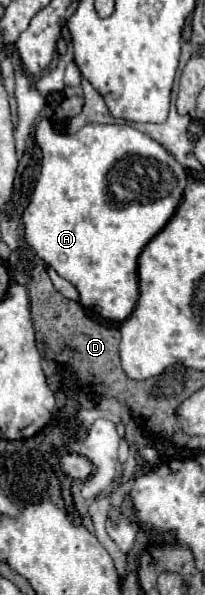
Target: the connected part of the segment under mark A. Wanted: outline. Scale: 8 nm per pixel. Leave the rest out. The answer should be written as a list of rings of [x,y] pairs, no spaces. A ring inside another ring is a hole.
[[[42,120],[36,126],[36,142],[42,148],[42,168],[40,168],[40,176],[36,180],[30,204],[26,206],[26,210],[22,214],[24,238],[30,244],[30,248],[36,252],[38,258],[42,258],[48,266],[52,266],[62,278],[66,278],[78,290],[80,304],[86,310],[92,310],[100,318],[110,320],[110,322],[124,322],[128,318],[128,314],[134,310],[134,304],[138,300],[138,274],[136,274],[138,256],[144,250],[144,246],[166,226],[166,222],[172,218],[176,206],[180,204],[180,198],[182,198],[182,192],[186,186],[186,172],[176,162],[176,158],[172,158],[172,154],[168,154],[168,150],[164,150],[164,146],[160,146],[156,140],[148,138],[144,132],[136,130],[130,124],[88,124],[74,134],[58,134],[50,128],[48,120]]]

